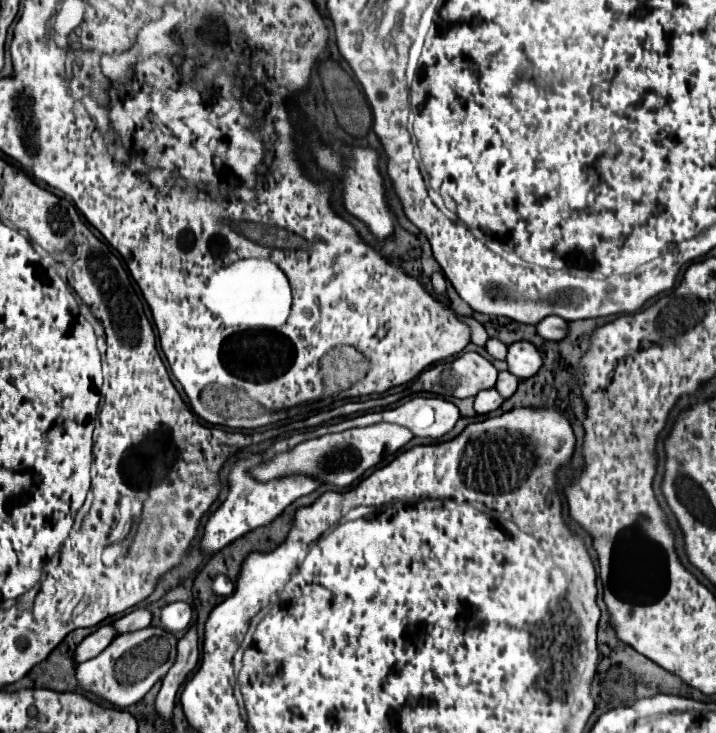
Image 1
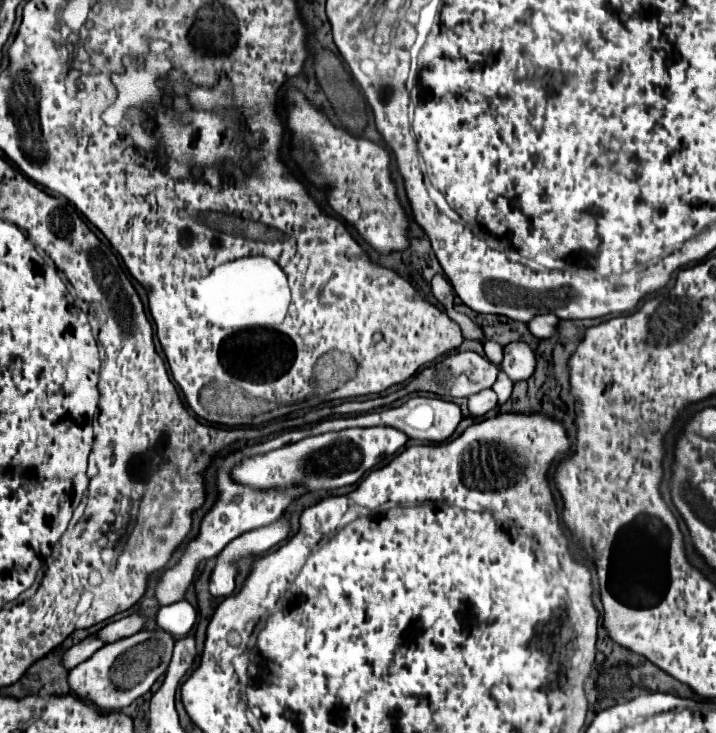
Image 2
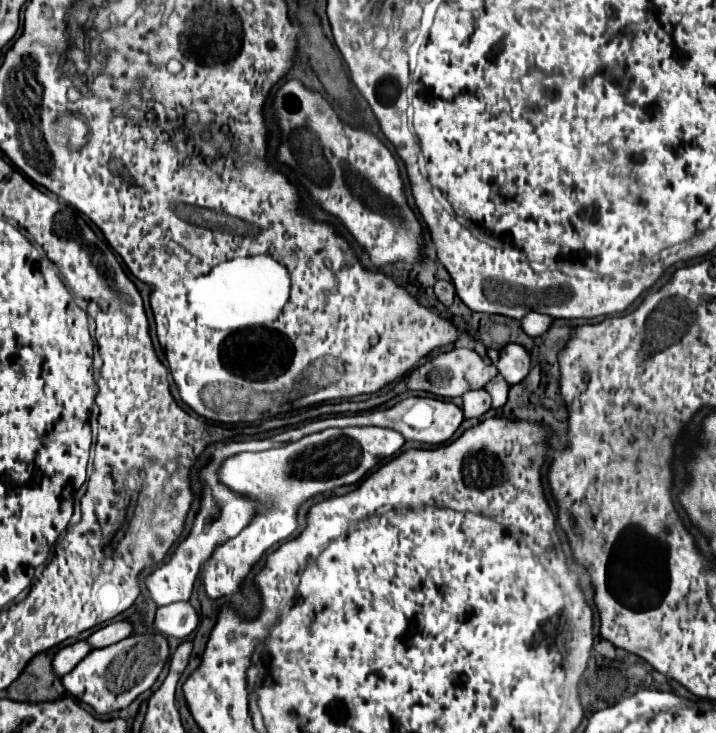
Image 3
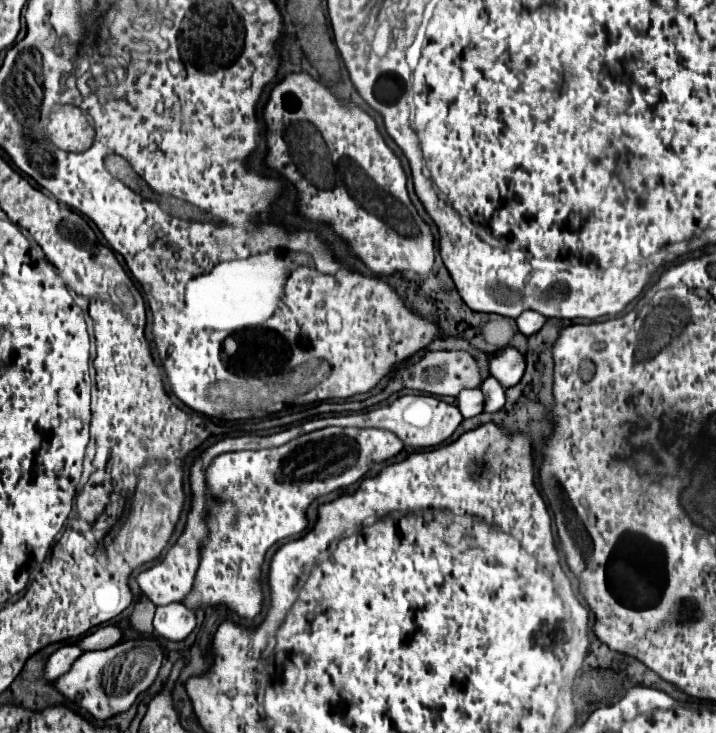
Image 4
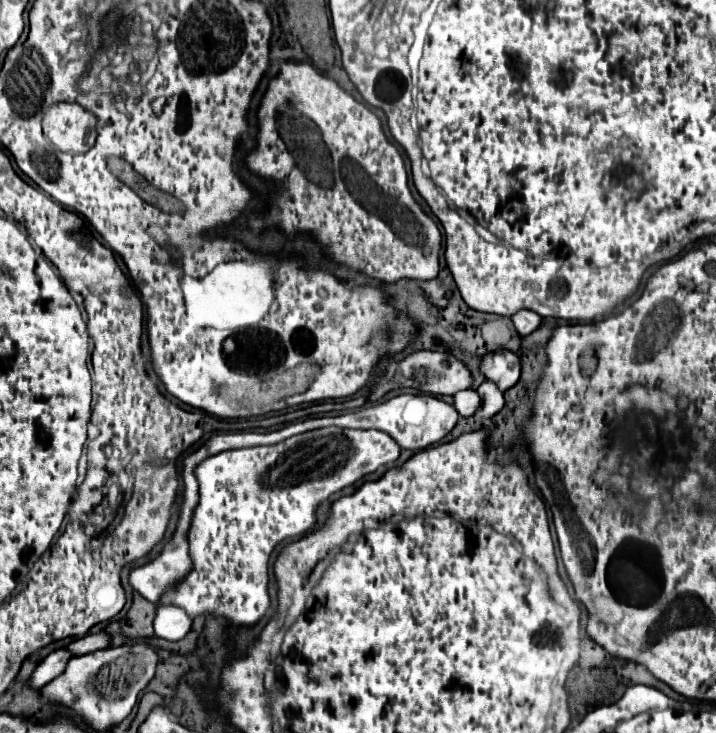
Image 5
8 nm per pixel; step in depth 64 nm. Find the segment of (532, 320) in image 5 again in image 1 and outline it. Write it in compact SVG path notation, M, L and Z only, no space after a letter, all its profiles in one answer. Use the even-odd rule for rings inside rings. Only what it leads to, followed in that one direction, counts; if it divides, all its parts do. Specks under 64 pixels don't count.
M548 316L540 324L536 324L536 330L544 340L560 342L568 336L568 322L564 322L560 316Z

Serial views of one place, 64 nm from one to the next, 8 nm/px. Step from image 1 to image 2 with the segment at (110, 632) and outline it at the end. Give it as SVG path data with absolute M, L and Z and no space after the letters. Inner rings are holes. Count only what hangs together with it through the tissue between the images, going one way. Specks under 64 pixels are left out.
M96 634L84 638L82 642L78 642L76 646L72 646L72 648L64 654L64 666L66 666L68 670L72 670L72 668L78 666L80 662L88 660L88 658L90 658L96 650L100 650L104 644L106 644L106 642L100 640Z

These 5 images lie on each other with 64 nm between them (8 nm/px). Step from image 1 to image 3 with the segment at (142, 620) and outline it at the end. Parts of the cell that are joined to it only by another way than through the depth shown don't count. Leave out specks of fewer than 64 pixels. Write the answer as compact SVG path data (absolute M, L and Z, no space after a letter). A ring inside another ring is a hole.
M122 620L122 622L112 622L112 624L106 624L104 628L96 630L88 642L92 644L92 648L106 648L110 644L116 644L120 640L124 640L126 636L130 636L134 630L134 626L128 622L128 620Z

